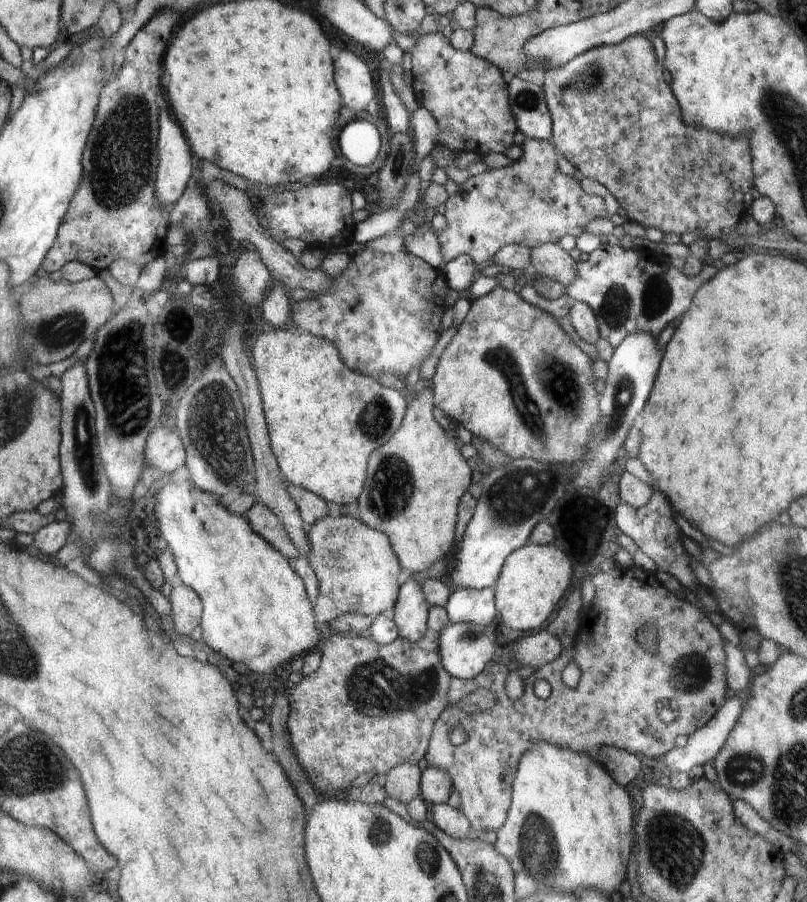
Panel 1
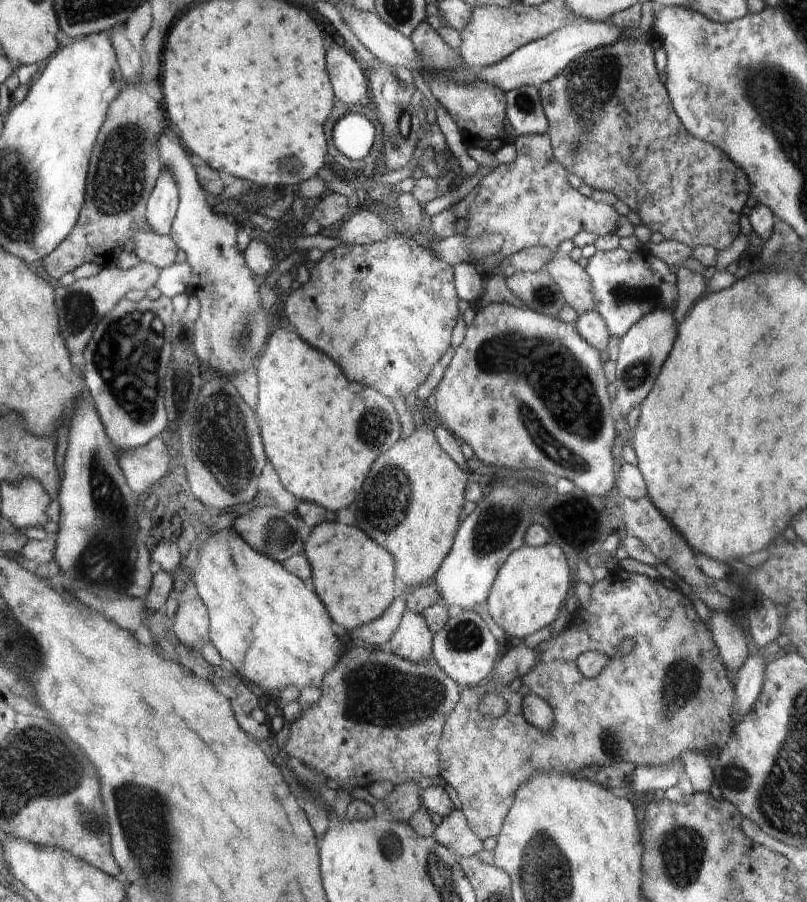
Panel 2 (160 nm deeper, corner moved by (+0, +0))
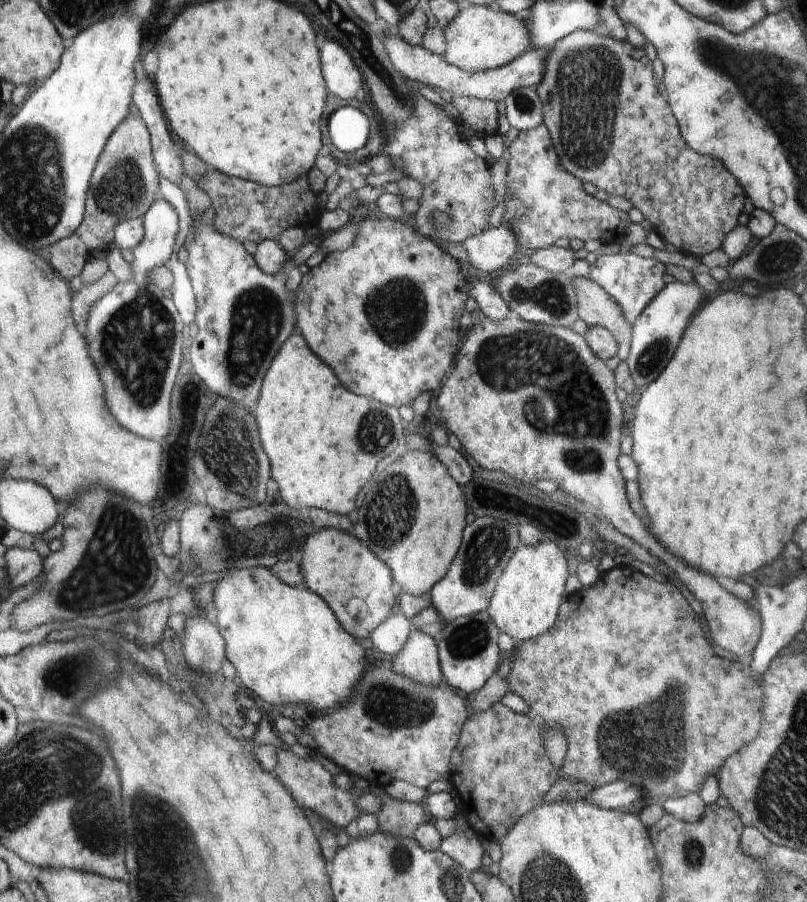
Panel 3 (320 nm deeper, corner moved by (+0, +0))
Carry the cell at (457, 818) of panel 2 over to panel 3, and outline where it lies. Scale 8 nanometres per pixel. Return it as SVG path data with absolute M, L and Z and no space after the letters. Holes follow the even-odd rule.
M467 829L451 834L441 842L439 850L460 863L469 873L480 871L487 861L479 836Z

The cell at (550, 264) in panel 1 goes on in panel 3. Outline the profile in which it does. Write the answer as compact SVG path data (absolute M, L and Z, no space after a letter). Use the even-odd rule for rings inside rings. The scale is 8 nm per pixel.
M573 276L573 282L578 293L581 319L589 327L603 326L613 333L619 346L616 355L624 362L629 357L634 338L633 326L627 321L626 314L605 287L601 287L597 282L576 276Z

